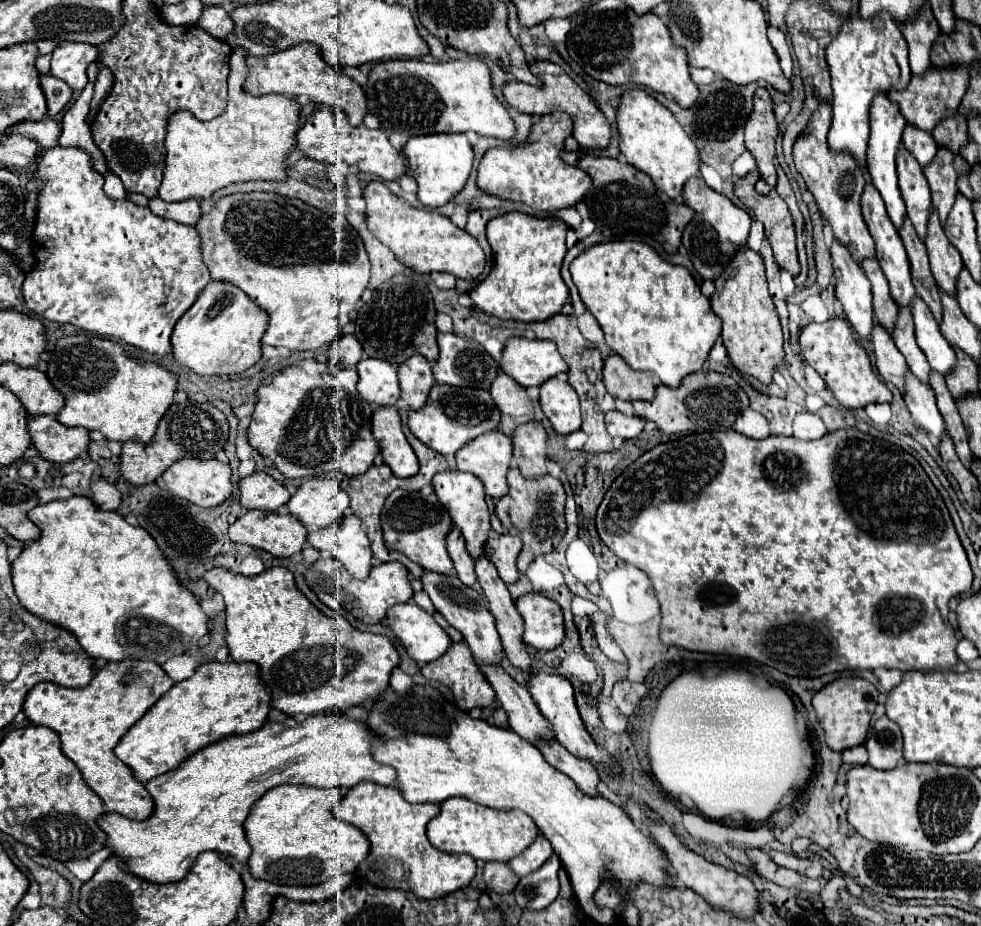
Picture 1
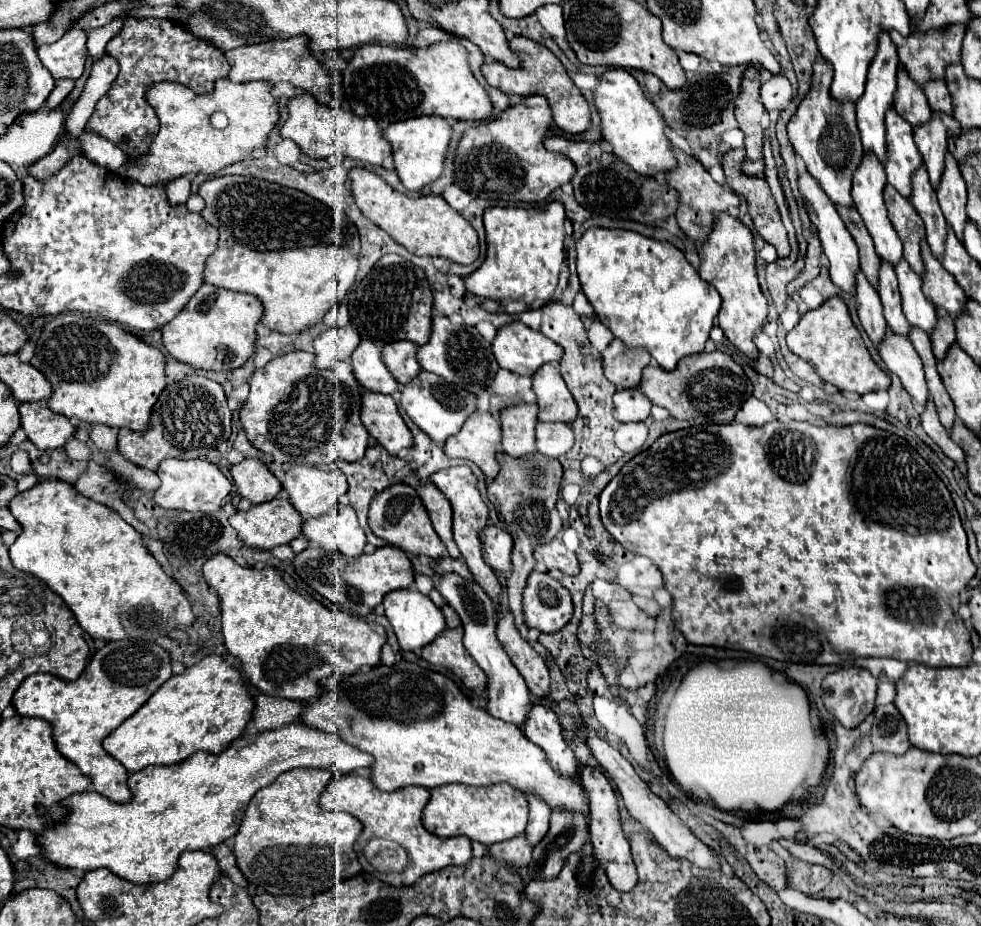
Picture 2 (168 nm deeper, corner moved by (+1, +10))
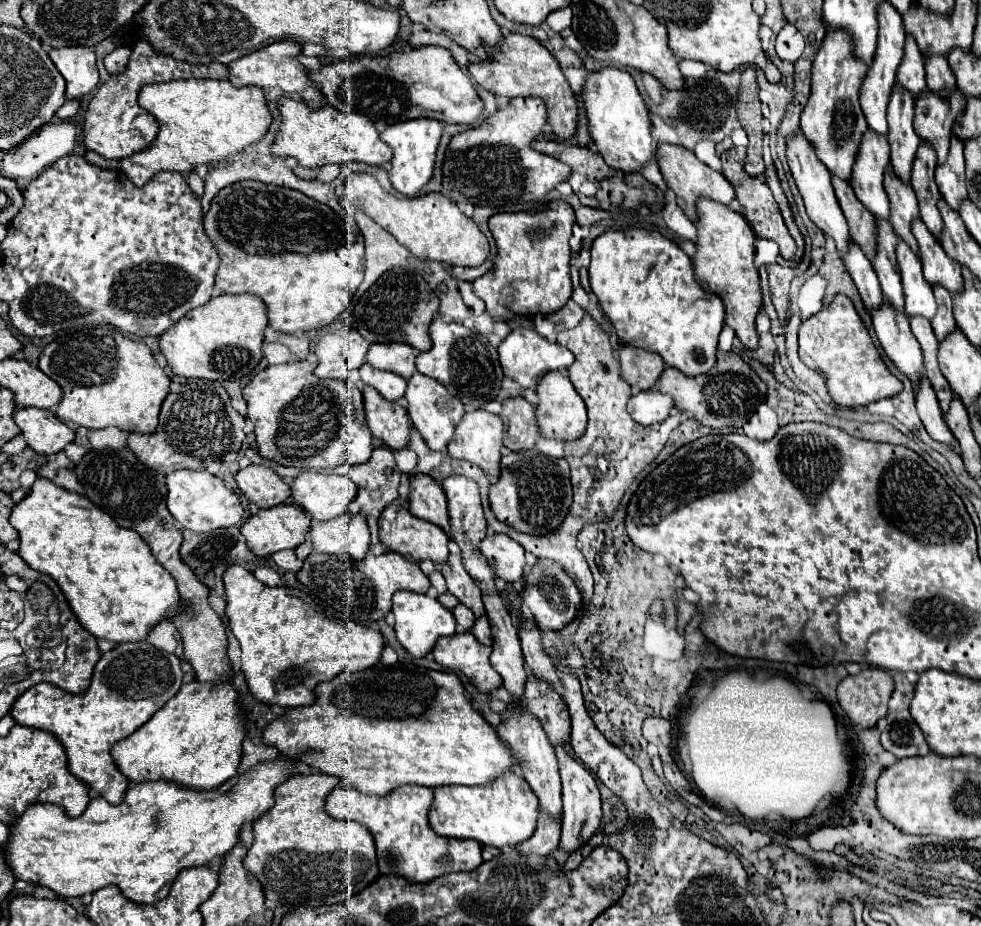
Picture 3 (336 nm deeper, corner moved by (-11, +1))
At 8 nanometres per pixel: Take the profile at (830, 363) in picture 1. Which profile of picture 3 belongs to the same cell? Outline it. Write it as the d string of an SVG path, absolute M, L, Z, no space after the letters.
M836 295L826 309L806 319L800 325L798 339L802 363L826 379L828 393L838 405L864 407L884 397L894 397L904 389L902 381L886 369L878 349L874 347L854 309L854 303L846 295Z

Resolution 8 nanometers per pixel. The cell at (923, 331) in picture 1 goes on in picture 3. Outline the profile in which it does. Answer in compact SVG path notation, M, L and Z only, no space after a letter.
M898 243L896 249L898 255L898 267L902 275L904 285L904 297L906 297L906 313L910 317L926 317L928 321L936 315L936 299L932 293L932 287L926 283L922 275L922 263L920 257L906 247L906 243Z

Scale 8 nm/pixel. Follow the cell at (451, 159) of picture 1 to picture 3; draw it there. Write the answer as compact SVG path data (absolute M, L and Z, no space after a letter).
M414 119L410 123L396 123L390 125L384 133L380 133L380 139L388 143L394 151L390 161L392 167L388 173L396 191L400 191L406 197L416 197L422 191L422 187L432 179L442 133L444 133L444 123L438 123L436 119Z

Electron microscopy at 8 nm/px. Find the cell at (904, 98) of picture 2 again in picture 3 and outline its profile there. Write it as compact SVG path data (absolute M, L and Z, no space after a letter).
M908 37L906 41L906 59L902 61L902 67L898 69L898 83L906 91L912 93L914 99L920 97L922 91L926 91L926 71L924 71L924 57L918 51L914 39Z

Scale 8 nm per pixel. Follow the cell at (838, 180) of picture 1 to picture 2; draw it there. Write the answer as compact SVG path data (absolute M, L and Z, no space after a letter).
M820 58L812 66L810 90L788 122L788 138L794 146L794 152L802 156L808 172L814 178L818 178L828 198L834 204L852 206L854 204L850 196L852 174L862 160L862 142L860 132L856 128L854 106L838 106L838 102L830 98L830 84L832 84L830 62Z

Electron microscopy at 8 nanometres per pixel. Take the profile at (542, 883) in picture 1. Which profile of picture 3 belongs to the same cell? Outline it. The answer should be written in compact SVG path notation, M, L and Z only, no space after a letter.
M560 743L554 745L554 753L558 759L558 771L562 779L562 801L564 801L564 811L562 811L562 837L560 837L560 847L566 855L572 855L580 851L592 835L598 831L602 823L602 801L600 801L600 791L596 777L586 769L582 763L576 763L574 757L568 753L568 749Z

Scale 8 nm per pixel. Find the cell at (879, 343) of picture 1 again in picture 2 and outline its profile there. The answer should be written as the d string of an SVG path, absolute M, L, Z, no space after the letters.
M858 270L858 278L856 278L856 302L858 302L860 324L866 330L866 334L870 336L870 340L878 346L884 340L888 326L886 326L884 314L882 314L880 296L874 290L874 286L870 286L870 282L866 282L866 276L862 276L860 270Z

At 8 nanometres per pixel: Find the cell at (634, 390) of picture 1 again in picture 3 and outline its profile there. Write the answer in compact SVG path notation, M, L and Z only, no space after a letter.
M620 347L620 371L622 371L622 379L632 385L638 387L640 391L648 391L656 385L662 369L664 369L664 361L660 359L658 353L646 351L646 349L634 349L634 347Z

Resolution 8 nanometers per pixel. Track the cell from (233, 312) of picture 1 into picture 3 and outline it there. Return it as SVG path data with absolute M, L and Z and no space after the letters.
M220 295L188 311L170 331L160 335L162 355L168 359L174 375L236 381L248 375L262 359L264 329L268 325L266 305L256 295Z

